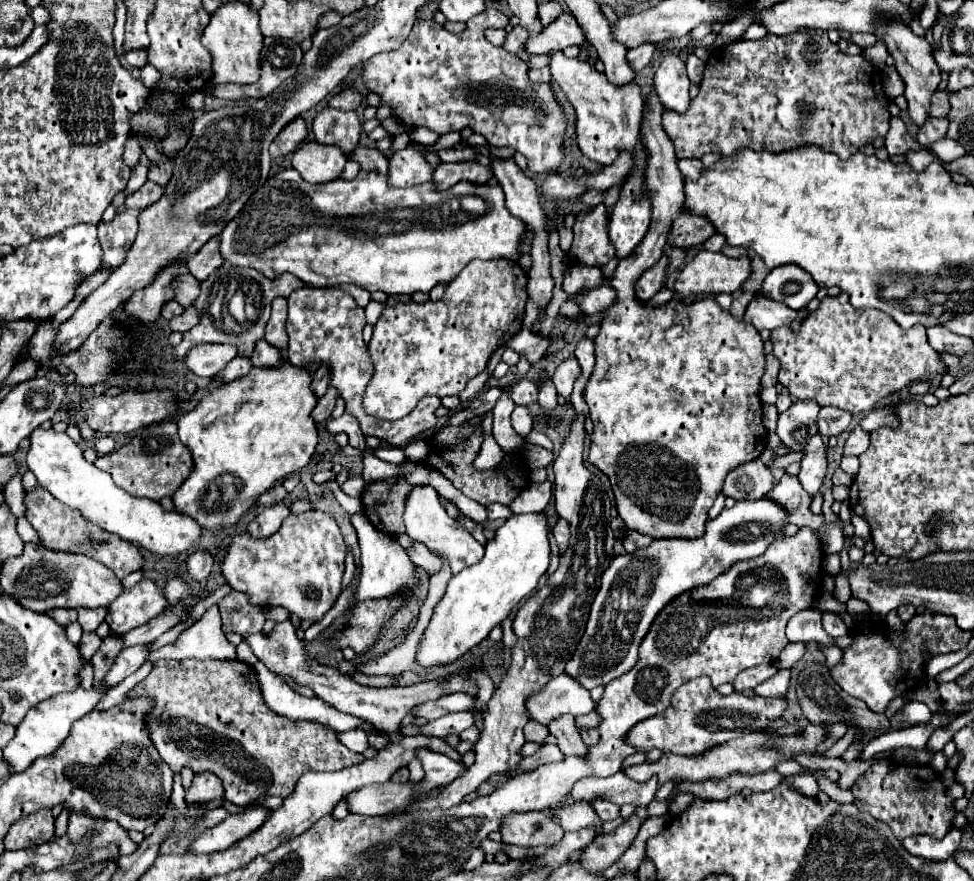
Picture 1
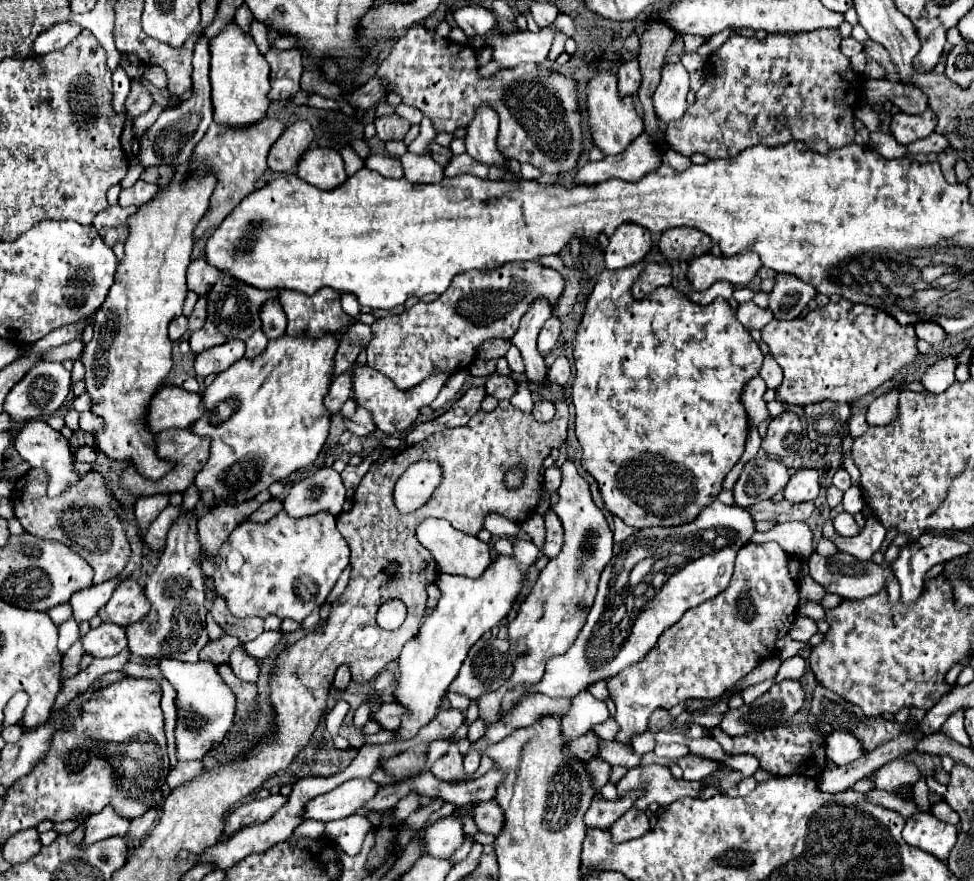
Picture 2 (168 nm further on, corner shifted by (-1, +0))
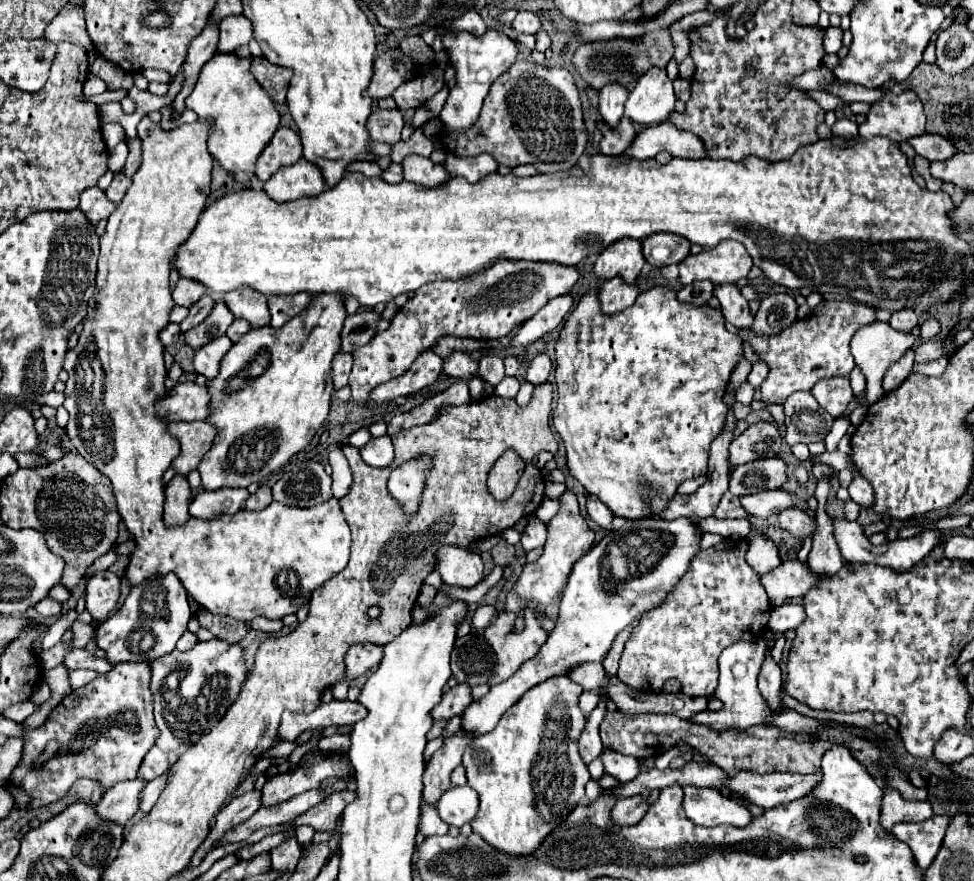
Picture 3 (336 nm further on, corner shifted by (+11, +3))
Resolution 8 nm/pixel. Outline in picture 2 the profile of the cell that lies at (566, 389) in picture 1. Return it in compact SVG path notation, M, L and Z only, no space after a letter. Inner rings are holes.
M559 356L559 358L553 362L553 366L549 368L547 378L549 378L549 382L555 382L555 384L565 386L565 384L567 384L567 380L569 380L569 376L571 376L569 360L567 360L565 356Z

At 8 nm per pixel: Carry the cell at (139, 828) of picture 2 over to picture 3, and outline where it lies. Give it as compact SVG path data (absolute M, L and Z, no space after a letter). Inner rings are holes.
M161 775L161 777L157 777L157 779L149 781L149 783L145 785L145 789L141 791L139 811L147 813L147 811L157 803L157 799L159 799L159 795L161 795L161 791L163 791L163 789L165 789L165 775Z

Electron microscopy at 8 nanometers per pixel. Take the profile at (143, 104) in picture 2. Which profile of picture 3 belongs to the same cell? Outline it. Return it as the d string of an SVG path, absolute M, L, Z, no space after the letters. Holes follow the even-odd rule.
M89 51L89 63L91 63L91 73L99 75L105 83L107 89L131 89L133 87L133 75L129 71L121 71L115 63L109 63L107 59L101 59L95 51Z

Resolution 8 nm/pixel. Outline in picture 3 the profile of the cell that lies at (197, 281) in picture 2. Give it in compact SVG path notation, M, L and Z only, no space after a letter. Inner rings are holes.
M183 277L183 279L177 281L177 285L175 285L175 289L173 289L173 299L175 299L175 303L181 305L181 307L191 307L205 291L207 291L207 289L205 289L201 283Z

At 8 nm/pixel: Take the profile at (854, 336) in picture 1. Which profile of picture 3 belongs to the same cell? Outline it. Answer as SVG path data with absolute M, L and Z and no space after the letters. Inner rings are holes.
M821 301L809 319L797 319L789 327L785 327L777 335L759 335L755 331L747 331L747 341L753 345L757 357L769 365L769 377L761 385L761 401L763 403L785 403L785 399L795 393L795 391L809 391L813 385L821 379L831 379L831 377L849 377L849 373L855 367L853 355L849 353L849 341L851 337L865 325L877 321L875 309L857 303L857 301Z

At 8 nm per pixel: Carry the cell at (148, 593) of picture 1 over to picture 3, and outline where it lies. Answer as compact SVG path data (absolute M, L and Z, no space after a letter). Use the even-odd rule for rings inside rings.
M111 571L93 573L93 577L87 583L87 611L91 617L99 623L103 623L117 607L121 579Z

